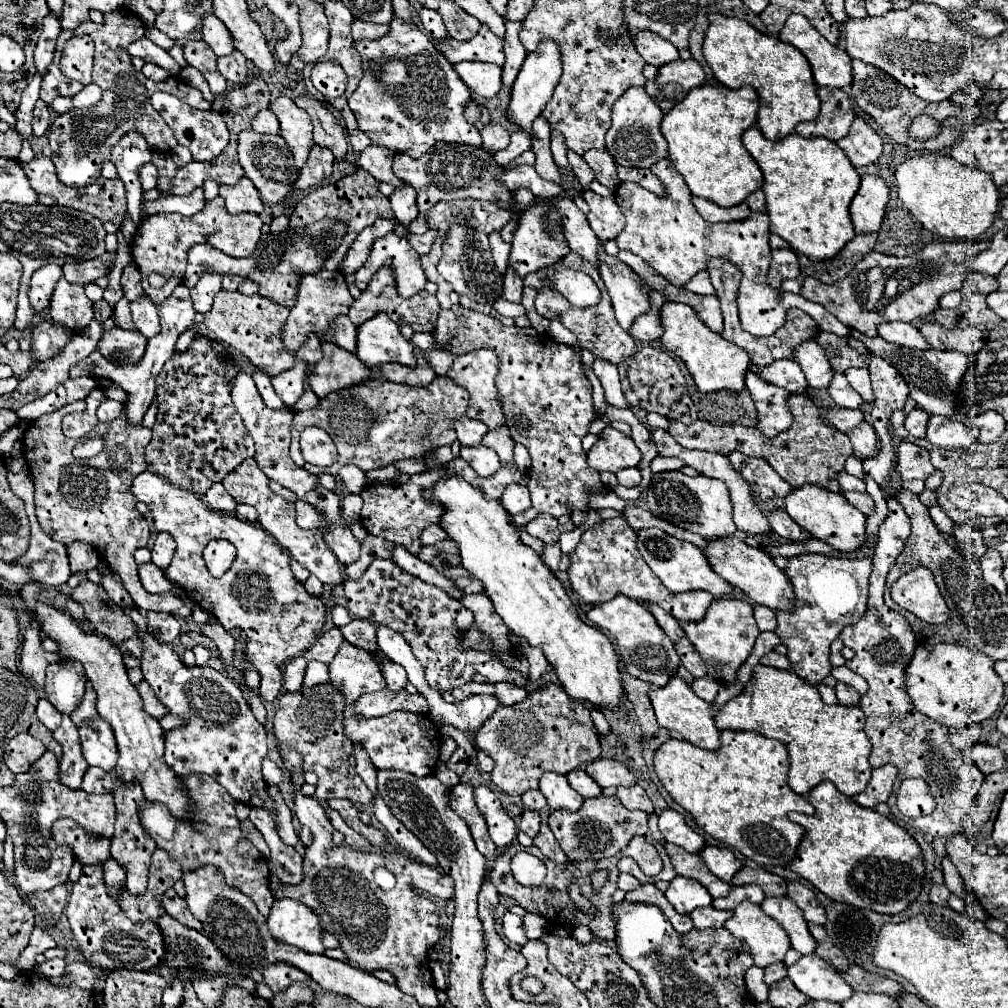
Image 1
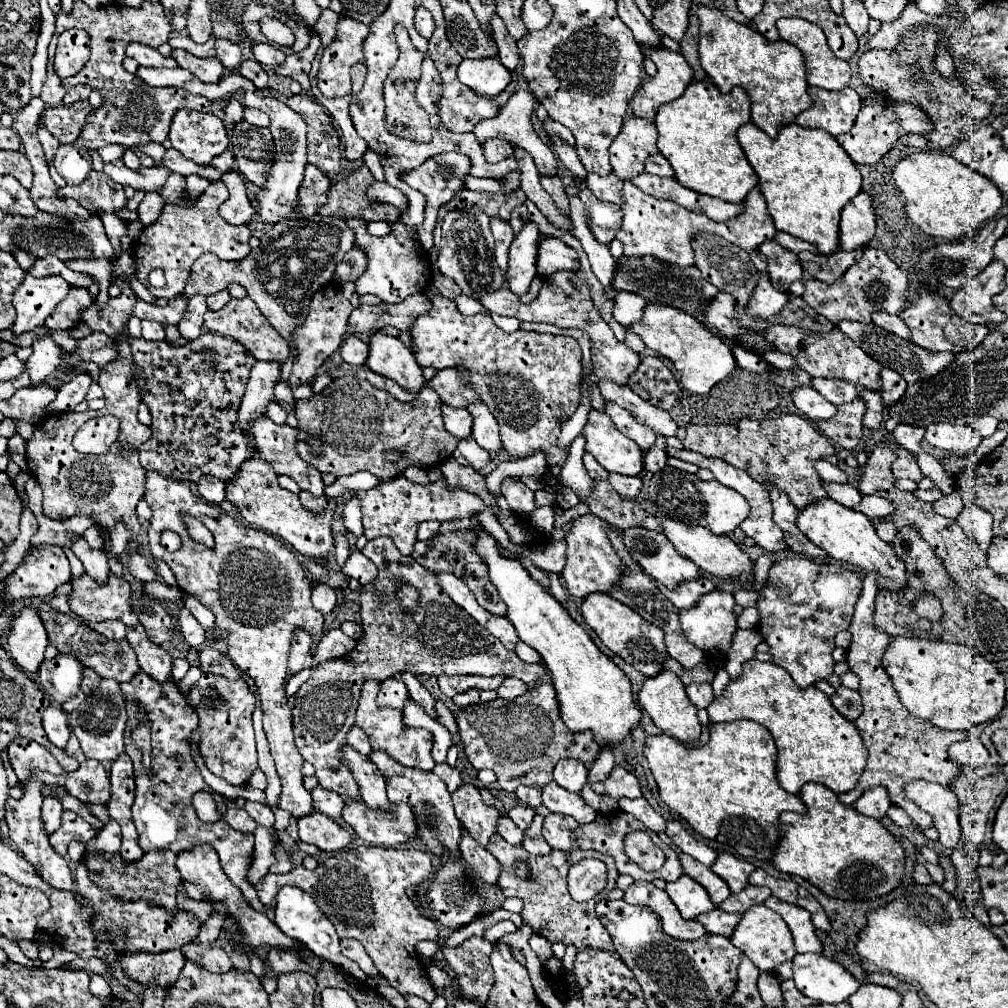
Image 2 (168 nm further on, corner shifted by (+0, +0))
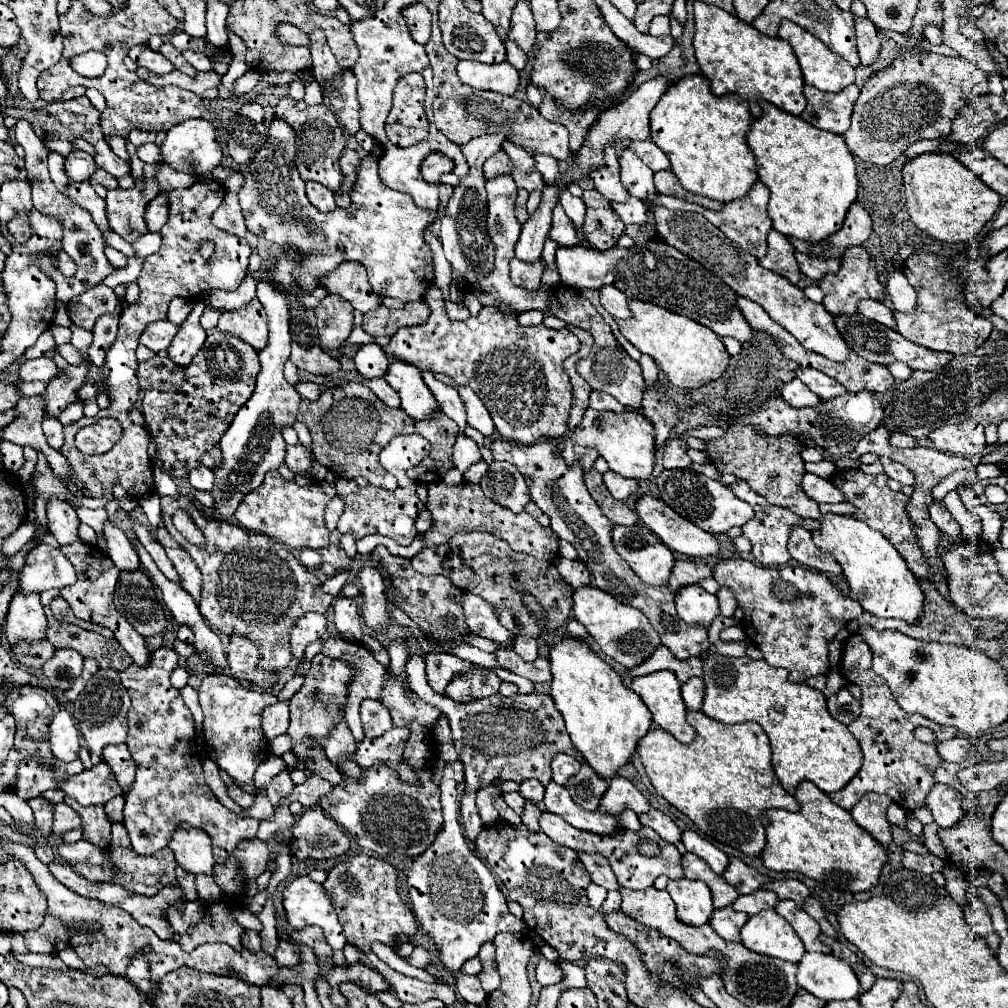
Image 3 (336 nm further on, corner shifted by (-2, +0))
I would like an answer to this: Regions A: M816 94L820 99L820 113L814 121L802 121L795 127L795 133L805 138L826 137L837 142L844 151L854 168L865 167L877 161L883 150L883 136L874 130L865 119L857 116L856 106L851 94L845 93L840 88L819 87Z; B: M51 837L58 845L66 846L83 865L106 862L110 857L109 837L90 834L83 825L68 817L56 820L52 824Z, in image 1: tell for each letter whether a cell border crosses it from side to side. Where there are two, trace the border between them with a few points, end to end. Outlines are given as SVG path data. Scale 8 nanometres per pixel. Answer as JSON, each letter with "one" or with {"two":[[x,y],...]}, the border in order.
{"A":{"two":[[857,116],[851,122],[847,133],[837,142]]},"B":"one"}

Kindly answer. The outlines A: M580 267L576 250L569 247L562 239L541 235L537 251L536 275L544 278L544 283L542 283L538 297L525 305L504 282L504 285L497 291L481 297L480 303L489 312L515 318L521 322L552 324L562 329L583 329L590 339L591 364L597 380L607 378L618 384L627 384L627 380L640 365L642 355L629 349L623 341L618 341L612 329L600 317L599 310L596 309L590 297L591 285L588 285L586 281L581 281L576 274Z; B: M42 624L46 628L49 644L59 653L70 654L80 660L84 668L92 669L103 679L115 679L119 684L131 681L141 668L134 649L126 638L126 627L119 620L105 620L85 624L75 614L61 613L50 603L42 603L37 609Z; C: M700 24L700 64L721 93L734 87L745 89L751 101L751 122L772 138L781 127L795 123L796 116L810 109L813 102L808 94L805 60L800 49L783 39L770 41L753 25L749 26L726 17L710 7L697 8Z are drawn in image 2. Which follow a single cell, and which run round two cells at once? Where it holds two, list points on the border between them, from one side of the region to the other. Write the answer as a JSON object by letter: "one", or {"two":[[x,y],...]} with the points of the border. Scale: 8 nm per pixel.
{"A":{"two":[[575,272],[573,270],[558,269],[544,278]]},"B":{"two":[[88,625],[108,638],[124,639]]},"C":"one"}

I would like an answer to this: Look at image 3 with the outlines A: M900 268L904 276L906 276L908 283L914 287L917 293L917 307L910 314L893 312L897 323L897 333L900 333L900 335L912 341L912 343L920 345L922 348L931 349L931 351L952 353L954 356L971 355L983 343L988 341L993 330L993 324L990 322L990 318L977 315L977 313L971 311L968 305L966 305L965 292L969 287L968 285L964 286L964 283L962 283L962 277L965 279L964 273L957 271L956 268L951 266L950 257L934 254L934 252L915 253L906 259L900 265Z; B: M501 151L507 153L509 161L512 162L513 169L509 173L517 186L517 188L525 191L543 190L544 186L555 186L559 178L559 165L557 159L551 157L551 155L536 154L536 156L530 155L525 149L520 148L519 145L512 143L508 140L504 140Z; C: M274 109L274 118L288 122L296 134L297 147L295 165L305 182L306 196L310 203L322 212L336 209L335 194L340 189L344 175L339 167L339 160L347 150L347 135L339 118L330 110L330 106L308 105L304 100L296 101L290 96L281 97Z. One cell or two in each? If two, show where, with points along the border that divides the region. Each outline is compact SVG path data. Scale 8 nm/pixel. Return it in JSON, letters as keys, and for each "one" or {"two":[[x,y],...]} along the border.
{"A":"one","B":{"two":[[535,156],[535,167],[546,184]]},"C":{"two":[[305,182],[316,180],[335,193]]}}

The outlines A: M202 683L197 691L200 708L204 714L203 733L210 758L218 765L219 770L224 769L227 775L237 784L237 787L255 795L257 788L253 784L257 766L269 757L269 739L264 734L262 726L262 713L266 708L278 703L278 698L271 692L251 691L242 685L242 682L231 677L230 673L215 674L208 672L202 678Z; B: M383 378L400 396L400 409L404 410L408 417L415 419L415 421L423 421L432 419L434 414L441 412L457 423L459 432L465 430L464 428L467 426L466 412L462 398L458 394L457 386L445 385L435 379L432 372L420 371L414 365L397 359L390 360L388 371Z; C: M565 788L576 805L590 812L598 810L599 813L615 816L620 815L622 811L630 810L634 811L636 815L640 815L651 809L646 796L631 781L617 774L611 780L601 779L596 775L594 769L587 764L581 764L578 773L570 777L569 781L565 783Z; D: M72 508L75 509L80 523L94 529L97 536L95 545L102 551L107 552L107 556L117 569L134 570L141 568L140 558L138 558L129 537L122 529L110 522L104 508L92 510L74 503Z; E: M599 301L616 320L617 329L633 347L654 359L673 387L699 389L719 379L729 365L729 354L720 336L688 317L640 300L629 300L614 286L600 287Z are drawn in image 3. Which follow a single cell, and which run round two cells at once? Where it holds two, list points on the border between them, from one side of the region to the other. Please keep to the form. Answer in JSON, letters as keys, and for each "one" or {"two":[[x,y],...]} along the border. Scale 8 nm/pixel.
{"A":"one","B":{"two":[[421,371],[421,378],[441,411]]},"C":{"two":[[609,780],[602,795],[597,809]]},"D":{"two":[[108,519],[101,525],[102,537],[105,540],[107,551]]},"E":{"two":[[629,300],[627,306],[631,315],[627,318],[616,320]]}}

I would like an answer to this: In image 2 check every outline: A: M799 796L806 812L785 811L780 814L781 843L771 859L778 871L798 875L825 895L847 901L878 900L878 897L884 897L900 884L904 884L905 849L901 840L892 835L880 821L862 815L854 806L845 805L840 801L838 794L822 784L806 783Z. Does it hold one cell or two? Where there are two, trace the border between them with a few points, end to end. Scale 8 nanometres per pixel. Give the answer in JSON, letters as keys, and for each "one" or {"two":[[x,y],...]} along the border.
{"A":"one"}

